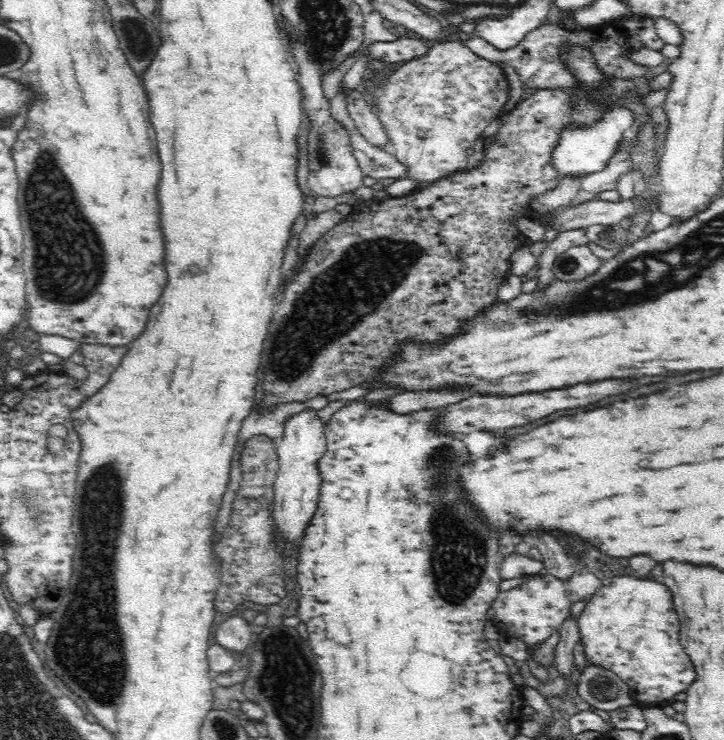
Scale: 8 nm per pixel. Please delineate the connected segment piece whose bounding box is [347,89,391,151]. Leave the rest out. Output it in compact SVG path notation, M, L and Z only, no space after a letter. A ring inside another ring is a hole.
M361 90L350 92L347 99L347 111L354 123L356 131L362 138L378 149L391 151L390 140L382 123L378 120L376 112L370 111L362 99Z

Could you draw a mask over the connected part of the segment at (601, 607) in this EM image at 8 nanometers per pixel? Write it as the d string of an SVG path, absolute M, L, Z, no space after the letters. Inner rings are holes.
M614 576L586 602L578 618L575 632L584 658L594 668L609 670L630 688L630 700L638 706L654 706L685 692L694 679L690 657L678 640L670 593L658 582L638 580L632 576Z

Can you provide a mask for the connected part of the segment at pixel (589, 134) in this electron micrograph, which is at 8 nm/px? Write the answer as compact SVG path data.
M616 105L612 110L606 112L605 118L593 125L593 129L587 131L586 128L582 128L582 130L568 130L568 132L562 133L561 140L553 152L559 174L585 174L600 171L610 156L610 146L614 146L615 140L623 134L623 131L632 126L633 120L632 111Z

